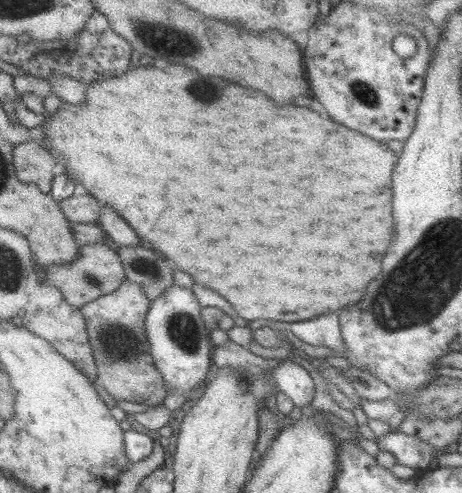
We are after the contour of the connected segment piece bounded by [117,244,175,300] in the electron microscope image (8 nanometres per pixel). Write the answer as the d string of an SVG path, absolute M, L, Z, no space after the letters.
M118 246L125 278L143 286L150 300L154 300L166 287L174 285L174 266L160 258L154 250L140 246Z

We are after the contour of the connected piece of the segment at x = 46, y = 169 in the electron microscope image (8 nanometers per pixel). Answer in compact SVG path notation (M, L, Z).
M34 140L13 146L13 163L20 182L36 184L42 193L51 195L56 158Z

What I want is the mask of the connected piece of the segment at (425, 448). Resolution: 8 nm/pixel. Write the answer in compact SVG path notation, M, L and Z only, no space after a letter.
M390 431L378 438L380 451L390 452L396 458L396 464L413 468L416 472L429 469L436 452L430 443L425 443L417 436Z

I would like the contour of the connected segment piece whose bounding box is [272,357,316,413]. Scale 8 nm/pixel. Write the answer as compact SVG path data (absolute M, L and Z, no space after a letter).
M284 357L279 366L272 369L272 375L276 389L292 400L297 411L304 413L310 410L316 386L306 368Z

